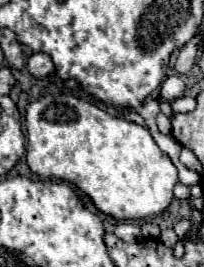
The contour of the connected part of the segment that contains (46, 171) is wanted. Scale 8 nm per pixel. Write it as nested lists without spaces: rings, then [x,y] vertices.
[[[47,94],[27,106],[27,164],[33,174],[41,178],[59,178],[75,184],[83,194],[91,198],[95,208],[117,220],[143,220],[161,214],[173,200],[173,188],[177,180],[177,168],[171,158],[159,150],[153,136],[145,126],[115,118],[109,112],[79,100],[75,96]]]

